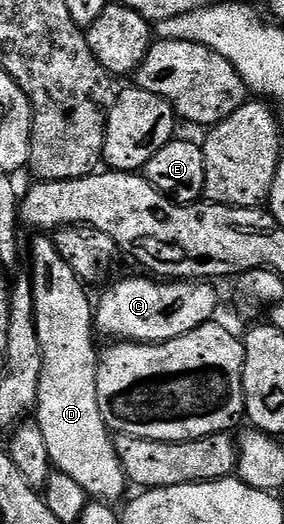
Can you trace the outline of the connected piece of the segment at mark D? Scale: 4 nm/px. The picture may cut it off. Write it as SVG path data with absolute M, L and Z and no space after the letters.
M44 234L37 237L32 244L30 275L32 285L36 288L36 325L38 342L42 345L42 378L38 382L34 419L42 430L42 435L46 437L53 469L74 478L84 495L93 501L115 505L116 500L125 499L126 477L122 462L118 462L113 433L102 418L102 410L98 406L98 348L96 352L94 300L88 297L89 289L84 281L78 278L78 274L74 274L74 270L70 270L66 258L58 254L55 239Z

